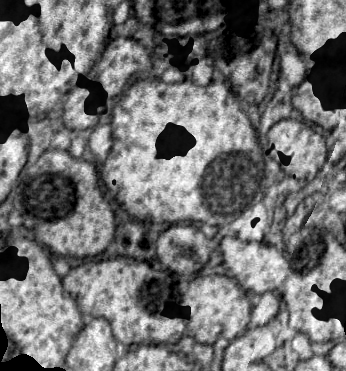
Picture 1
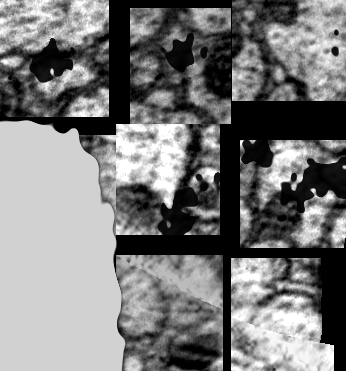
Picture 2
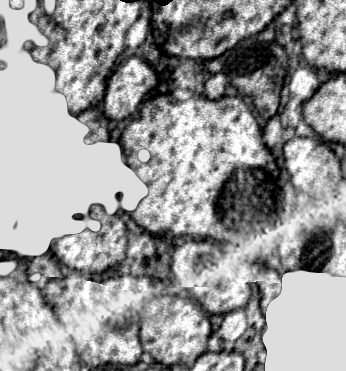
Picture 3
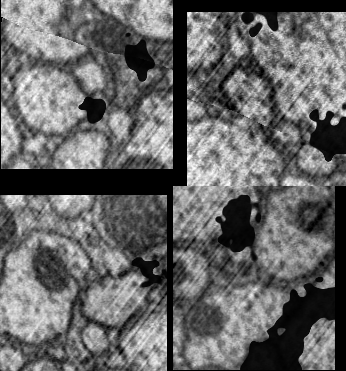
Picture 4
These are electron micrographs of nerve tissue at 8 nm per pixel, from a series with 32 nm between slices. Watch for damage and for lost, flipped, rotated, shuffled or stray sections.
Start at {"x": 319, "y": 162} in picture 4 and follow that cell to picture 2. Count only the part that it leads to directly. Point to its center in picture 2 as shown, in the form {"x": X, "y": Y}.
{"x": 138, "y": 68}

